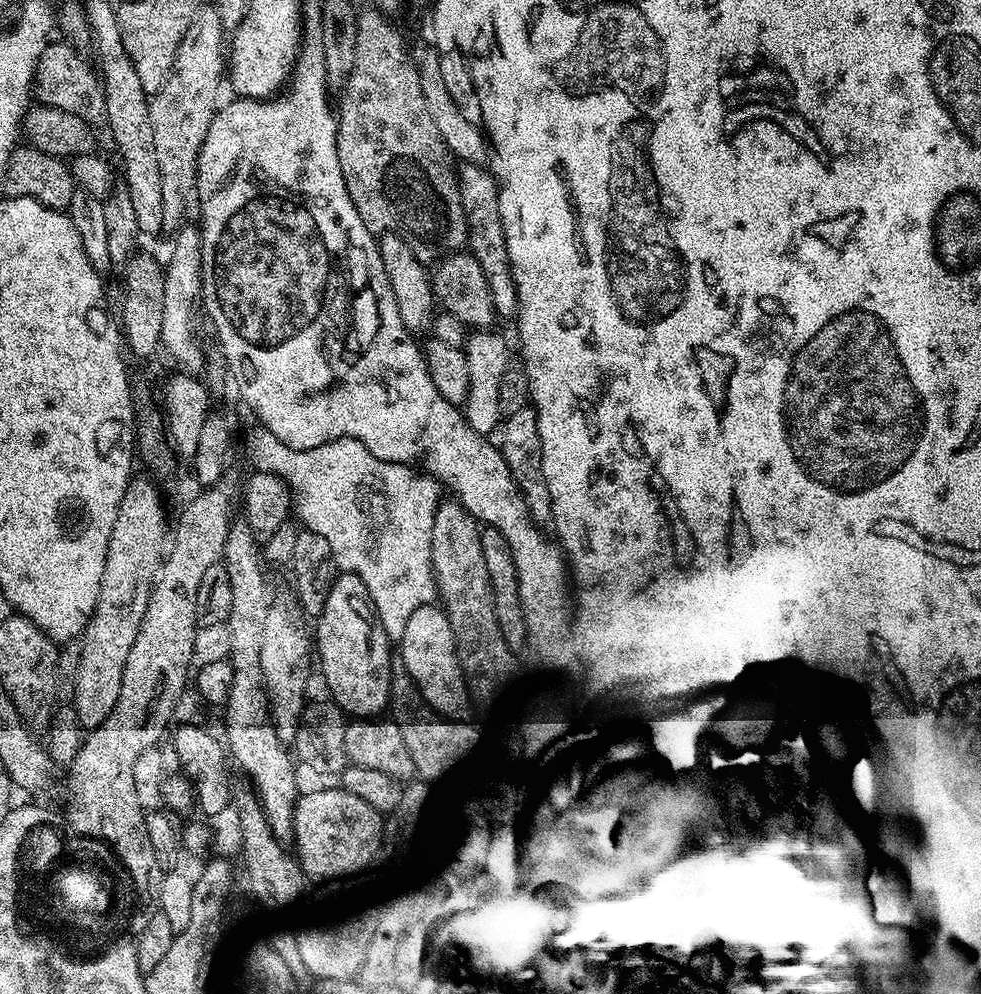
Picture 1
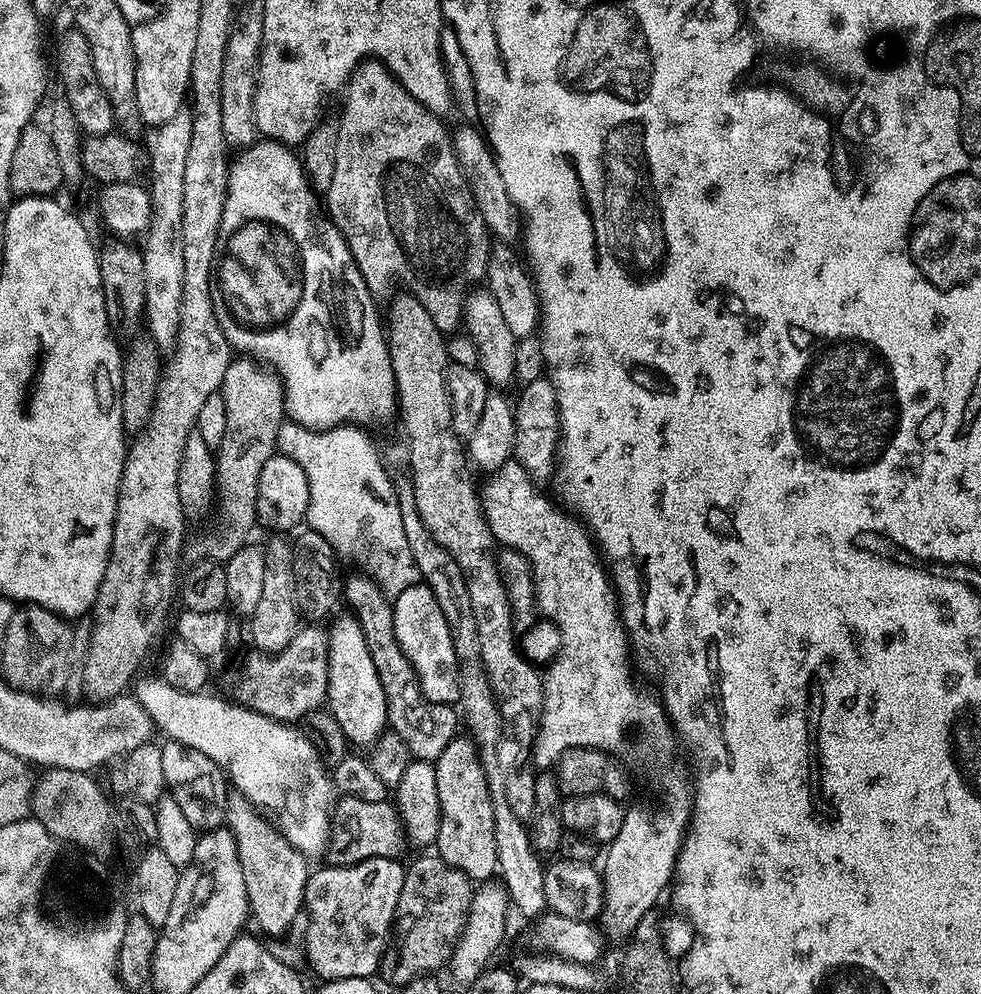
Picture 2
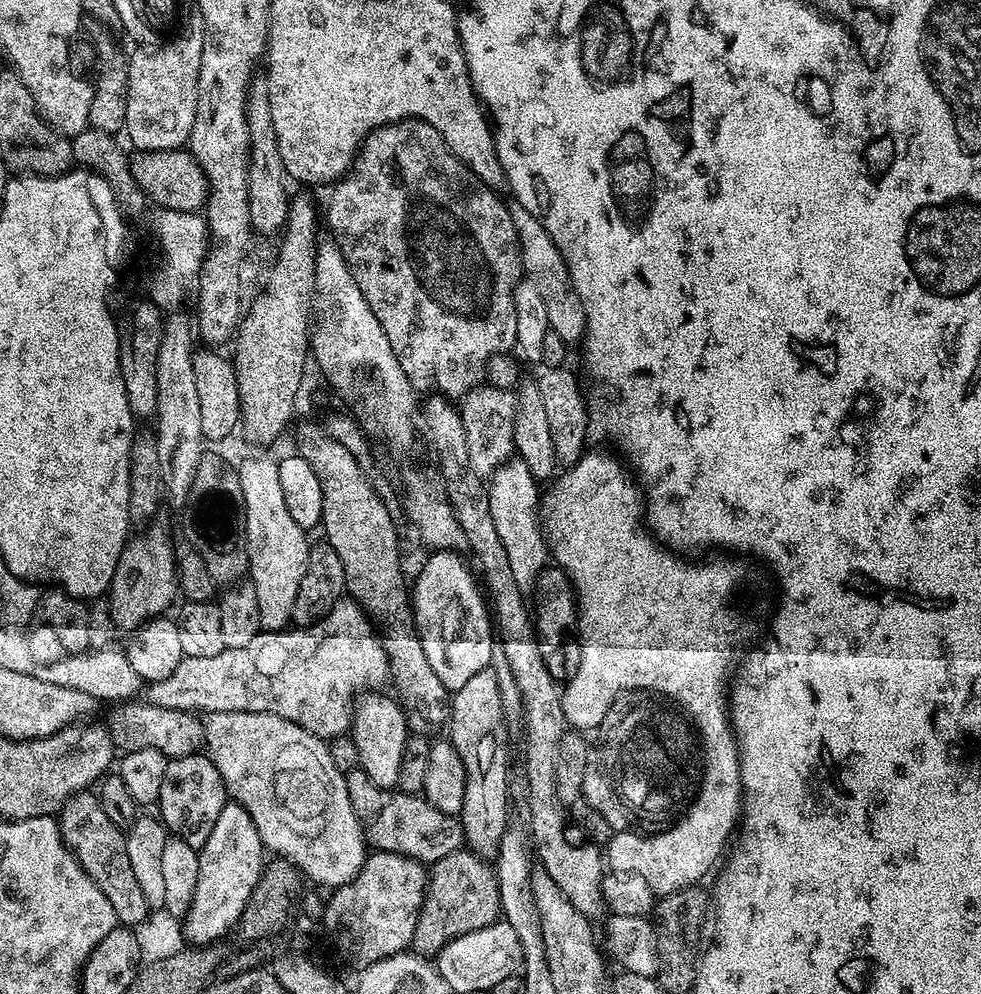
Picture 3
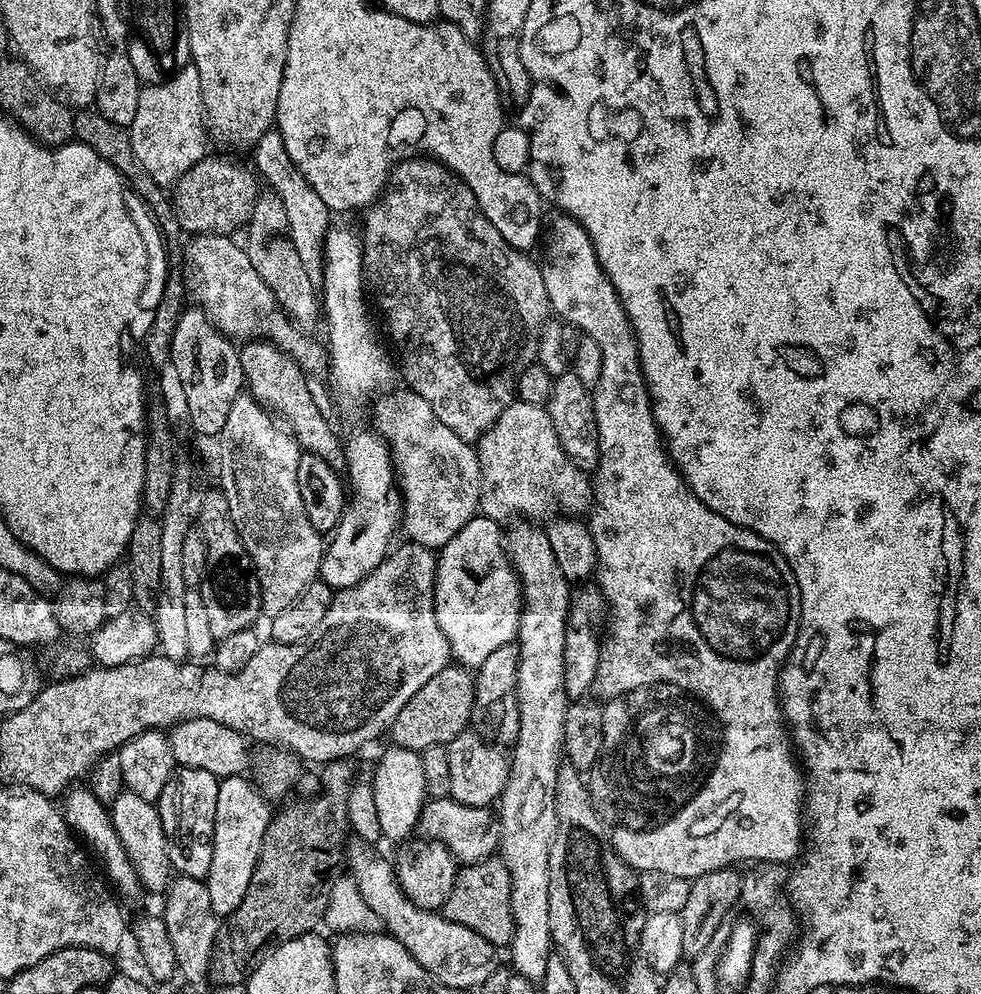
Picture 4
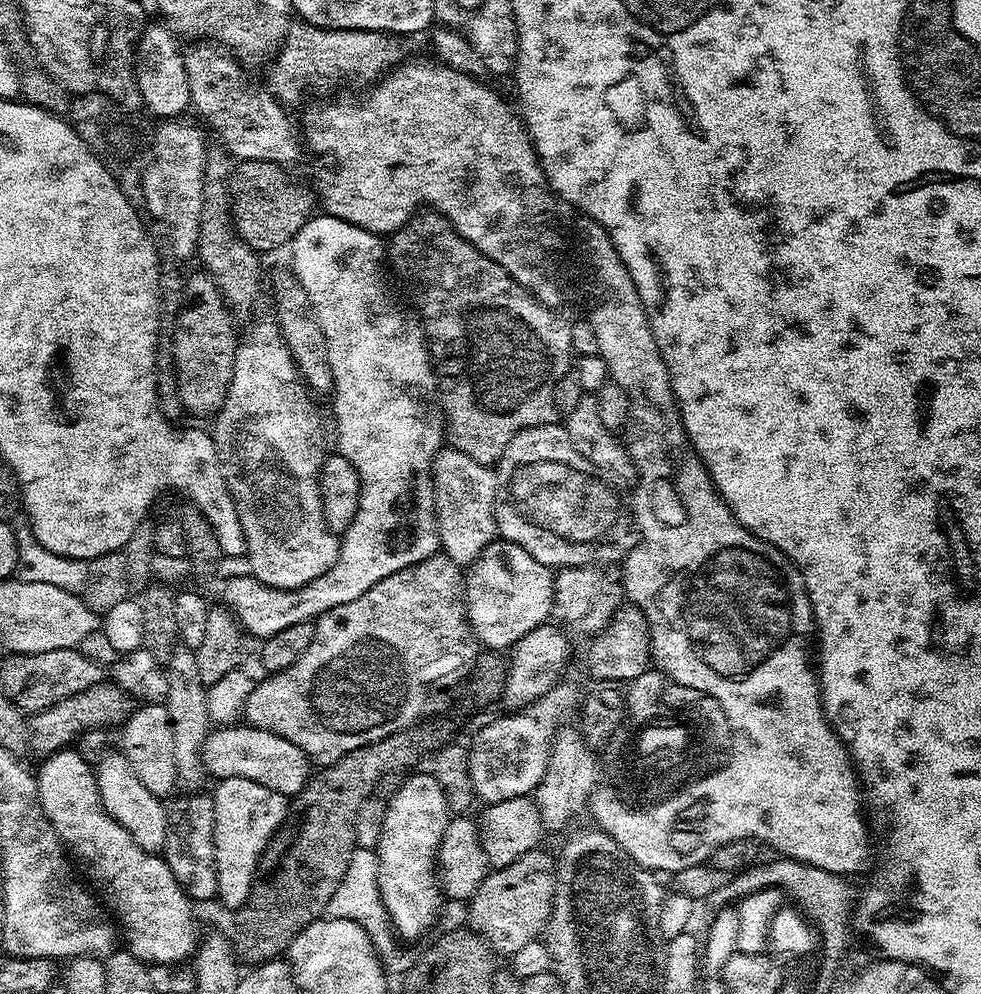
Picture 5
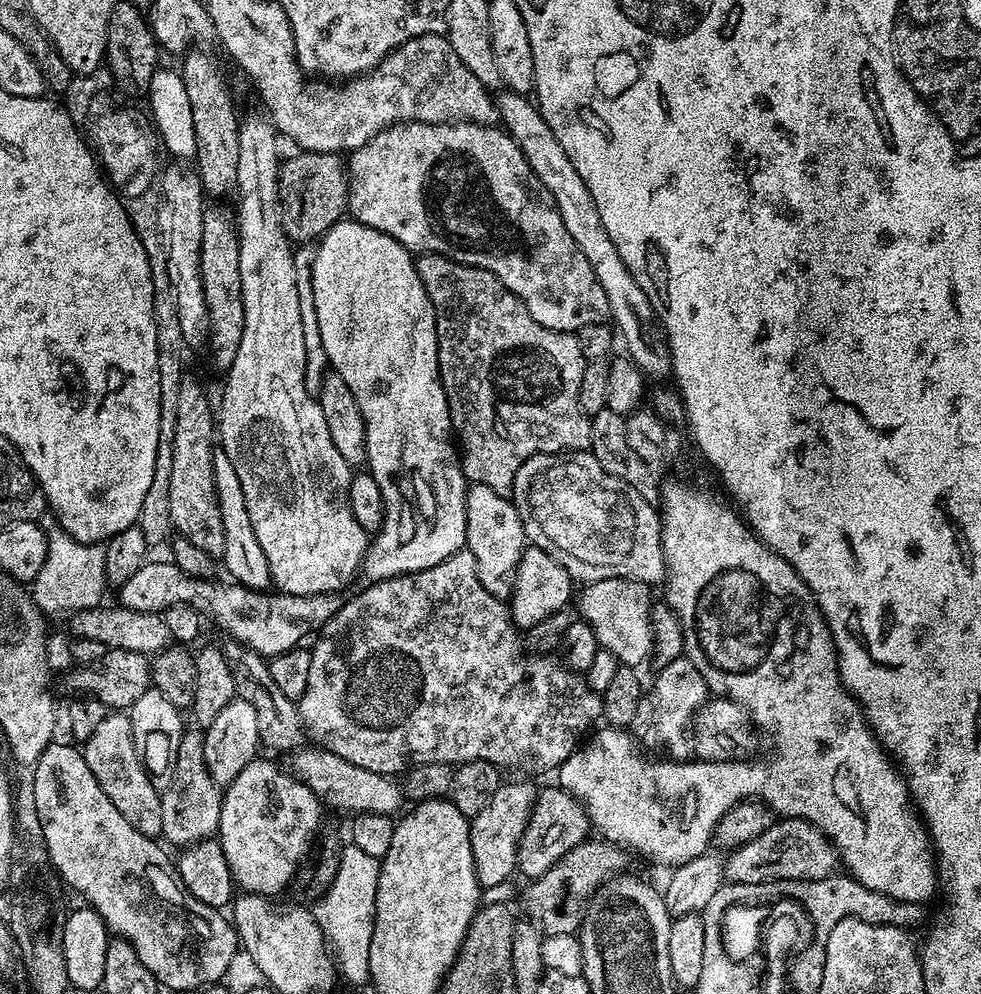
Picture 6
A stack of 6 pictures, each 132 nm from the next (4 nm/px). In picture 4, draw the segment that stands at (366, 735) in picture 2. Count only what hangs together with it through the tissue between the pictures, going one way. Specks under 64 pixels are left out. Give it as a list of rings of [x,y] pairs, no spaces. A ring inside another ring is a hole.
[[[389,746],[381,754],[380,761],[375,761],[374,767],[371,786],[374,790],[374,802],[378,805],[382,837],[385,841],[407,841],[417,831],[420,811],[426,803],[426,778],[422,775],[420,753],[412,752],[408,748]]]

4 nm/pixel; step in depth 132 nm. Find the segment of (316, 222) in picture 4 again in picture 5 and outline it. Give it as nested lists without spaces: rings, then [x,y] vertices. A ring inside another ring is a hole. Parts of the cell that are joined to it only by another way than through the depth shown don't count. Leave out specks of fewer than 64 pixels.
[[[196,42],[189,48],[192,49],[185,51],[183,57],[190,82],[191,107],[194,112],[196,108],[195,115],[209,129],[212,127],[220,135],[219,143],[228,155],[237,161],[265,160],[281,166],[294,163],[300,156],[300,148],[302,152],[302,144],[297,129],[296,132],[292,129],[284,113],[285,105],[267,87],[252,84],[245,65],[231,51],[211,42]]]

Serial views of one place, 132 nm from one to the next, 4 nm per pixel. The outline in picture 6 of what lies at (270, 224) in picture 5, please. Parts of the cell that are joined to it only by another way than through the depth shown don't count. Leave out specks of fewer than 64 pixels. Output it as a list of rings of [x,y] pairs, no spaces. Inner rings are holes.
[[[335,152],[295,153],[283,161],[278,177],[280,218],[284,234],[292,242],[316,242],[342,219],[348,207],[348,170]]]

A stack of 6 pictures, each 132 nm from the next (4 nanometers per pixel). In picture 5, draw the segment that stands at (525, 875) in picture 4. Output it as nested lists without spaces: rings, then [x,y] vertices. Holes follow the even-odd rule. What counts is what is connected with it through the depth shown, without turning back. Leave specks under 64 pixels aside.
[[[561,727],[557,731],[556,738],[552,741],[552,757],[548,760],[548,769],[534,793],[540,820],[549,833],[562,831],[567,826],[568,819],[579,808],[581,811],[585,807],[586,794],[592,782],[592,770],[598,765],[598,760],[592,757],[595,756],[593,749],[585,745],[579,727],[568,727]]]

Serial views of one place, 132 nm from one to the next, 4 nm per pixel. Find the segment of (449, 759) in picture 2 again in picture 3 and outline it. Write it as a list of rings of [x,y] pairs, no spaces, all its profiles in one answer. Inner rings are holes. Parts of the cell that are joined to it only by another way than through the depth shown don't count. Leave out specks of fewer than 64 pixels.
[[[491,667],[478,670],[478,674],[474,674],[474,678],[470,678],[466,682],[466,686],[455,689],[450,696],[450,711],[448,713],[448,719],[446,721],[446,736],[451,740],[454,750],[458,750],[460,759],[458,763],[462,765],[465,770],[466,776],[466,794],[462,794],[462,810],[458,817],[462,830],[464,831],[464,844],[467,851],[474,853],[476,856],[482,857],[484,860],[491,861],[498,854],[500,849],[500,843],[504,837],[504,833],[508,831],[510,827],[510,821],[508,821],[508,735],[510,735],[510,729],[508,723],[504,720],[504,711],[502,710],[502,696],[499,693],[500,683],[496,677],[496,673]]]

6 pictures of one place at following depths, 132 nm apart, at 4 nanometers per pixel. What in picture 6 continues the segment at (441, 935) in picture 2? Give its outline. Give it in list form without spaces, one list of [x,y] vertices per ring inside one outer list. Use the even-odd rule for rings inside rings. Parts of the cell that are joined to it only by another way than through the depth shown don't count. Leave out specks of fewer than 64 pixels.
[[[592,838],[574,846],[546,874],[535,877],[524,892],[524,908],[527,919],[531,920],[545,937],[556,934],[579,933],[587,908],[596,889],[613,874],[625,871],[629,853],[616,844],[609,844],[603,838]]]

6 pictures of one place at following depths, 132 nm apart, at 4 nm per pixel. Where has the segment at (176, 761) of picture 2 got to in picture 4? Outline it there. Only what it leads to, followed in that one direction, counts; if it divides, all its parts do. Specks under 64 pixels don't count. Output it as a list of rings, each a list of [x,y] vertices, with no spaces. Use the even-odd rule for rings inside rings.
[[[177,767],[162,790],[158,807],[162,818],[162,830],[166,830],[166,851],[170,854],[173,873],[189,876],[195,880],[207,881],[210,862],[214,859],[214,810],[218,806],[220,780],[210,770]]]

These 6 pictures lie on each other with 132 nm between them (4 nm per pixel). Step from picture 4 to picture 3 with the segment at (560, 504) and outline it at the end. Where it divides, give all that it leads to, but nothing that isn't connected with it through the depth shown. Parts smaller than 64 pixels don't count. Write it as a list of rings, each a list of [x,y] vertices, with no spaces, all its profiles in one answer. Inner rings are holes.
[[[477,386],[470,389],[465,396],[459,401],[458,411],[462,418],[462,426],[466,430],[466,450],[470,453],[470,467],[474,469],[474,474],[478,474],[482,478],[490,478],[502,465],[508,460],[513,459],[514,449],[512,443],[514,442],[514,418],[516,417],[516,398],[509,389],[506,388],[493,388],[491,386]]]

